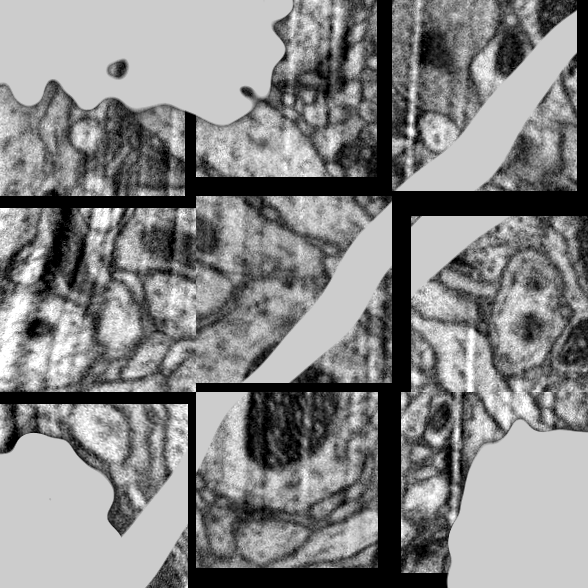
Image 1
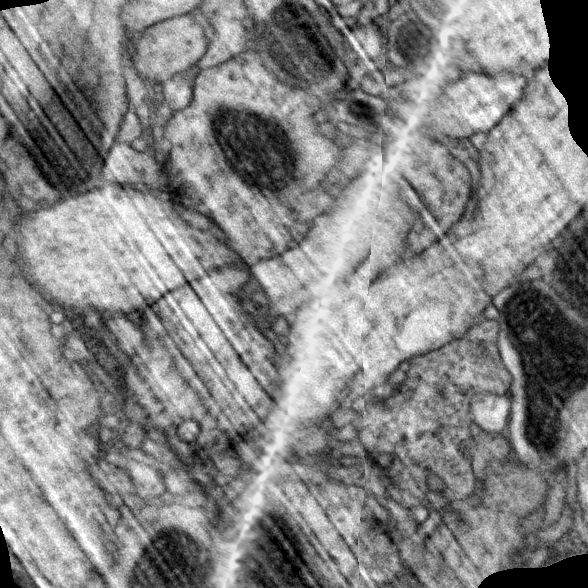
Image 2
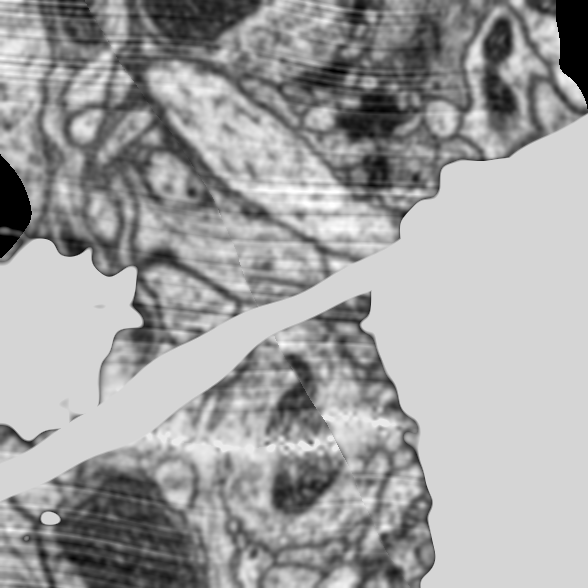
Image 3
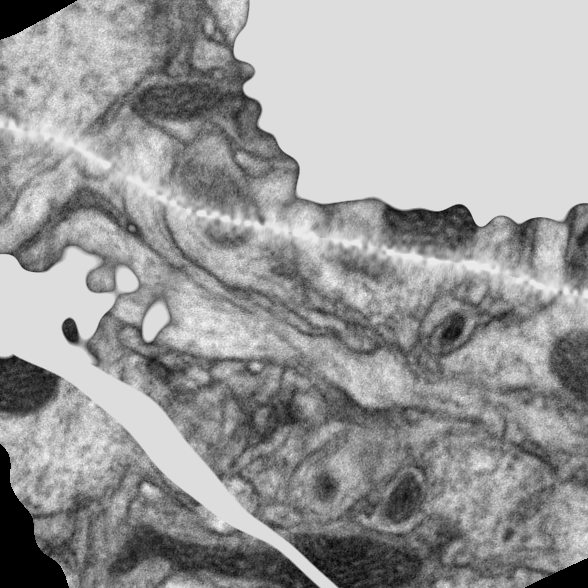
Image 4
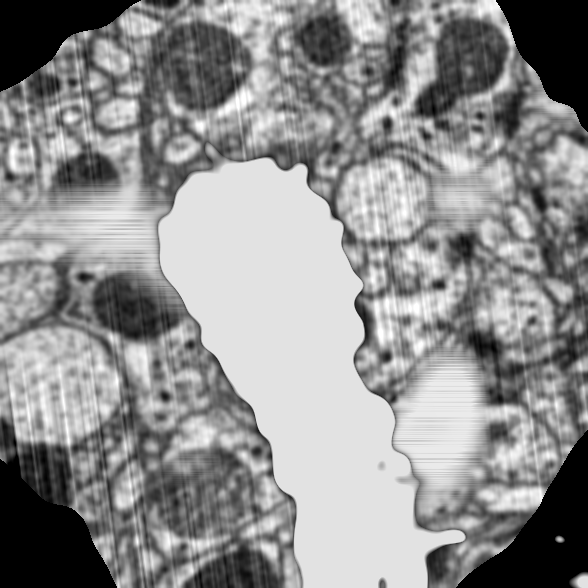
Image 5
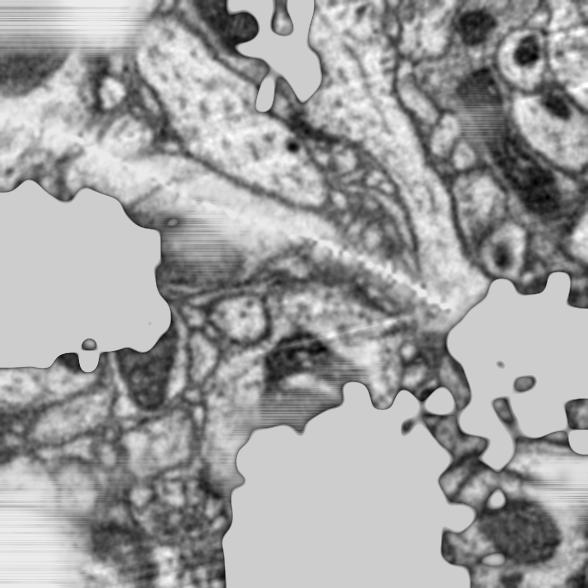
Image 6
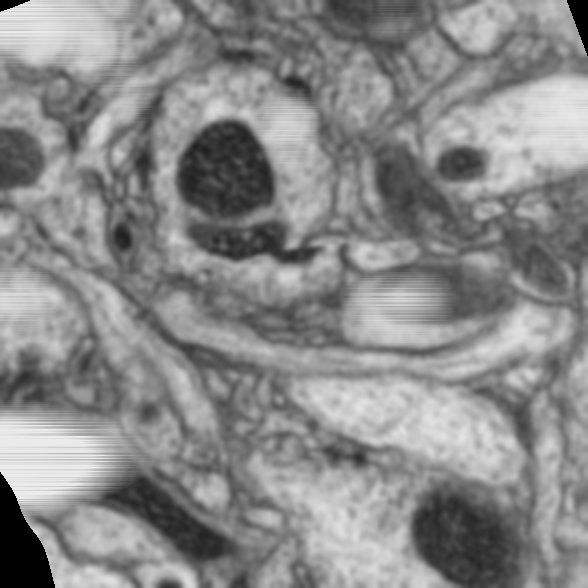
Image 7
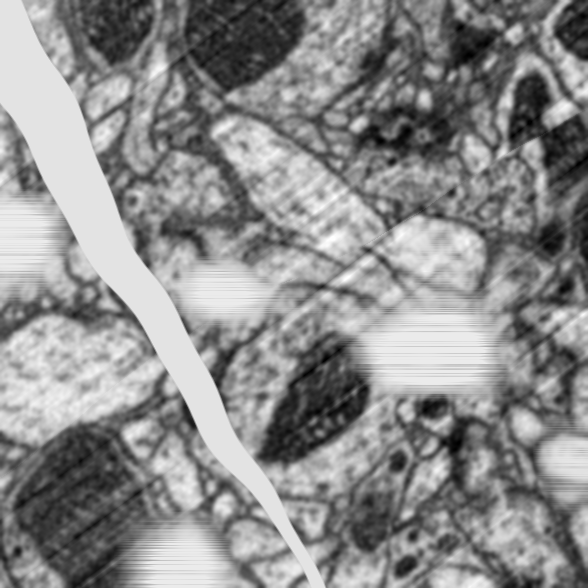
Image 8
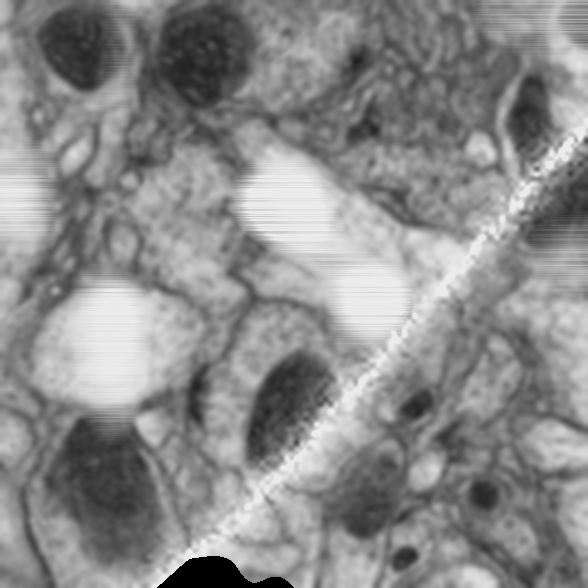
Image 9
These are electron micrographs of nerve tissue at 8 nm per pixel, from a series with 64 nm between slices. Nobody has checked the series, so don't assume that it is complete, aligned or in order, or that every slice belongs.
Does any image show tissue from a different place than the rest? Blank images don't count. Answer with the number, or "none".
5

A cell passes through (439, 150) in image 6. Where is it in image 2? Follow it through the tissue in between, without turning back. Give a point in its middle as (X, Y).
(491, 411)

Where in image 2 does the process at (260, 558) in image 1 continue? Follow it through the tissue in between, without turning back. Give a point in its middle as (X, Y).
(171, 46)

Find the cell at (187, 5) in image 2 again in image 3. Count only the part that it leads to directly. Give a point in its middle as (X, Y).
(336, 586)

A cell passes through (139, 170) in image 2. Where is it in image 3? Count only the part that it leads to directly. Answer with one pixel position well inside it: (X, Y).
(177, 481)

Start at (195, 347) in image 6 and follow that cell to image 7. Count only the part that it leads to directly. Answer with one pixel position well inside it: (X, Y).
(344, 191)

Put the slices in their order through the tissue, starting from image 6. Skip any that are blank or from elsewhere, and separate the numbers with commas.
6, 7, 4, 1, 3, 8, 9, 2

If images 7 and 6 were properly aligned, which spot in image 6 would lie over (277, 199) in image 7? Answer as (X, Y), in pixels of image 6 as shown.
(269, 388)

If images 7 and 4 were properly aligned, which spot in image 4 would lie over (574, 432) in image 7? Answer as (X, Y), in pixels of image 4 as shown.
(26, 177)

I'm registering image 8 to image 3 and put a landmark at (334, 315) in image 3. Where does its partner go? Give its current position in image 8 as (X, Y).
(384, 298)

